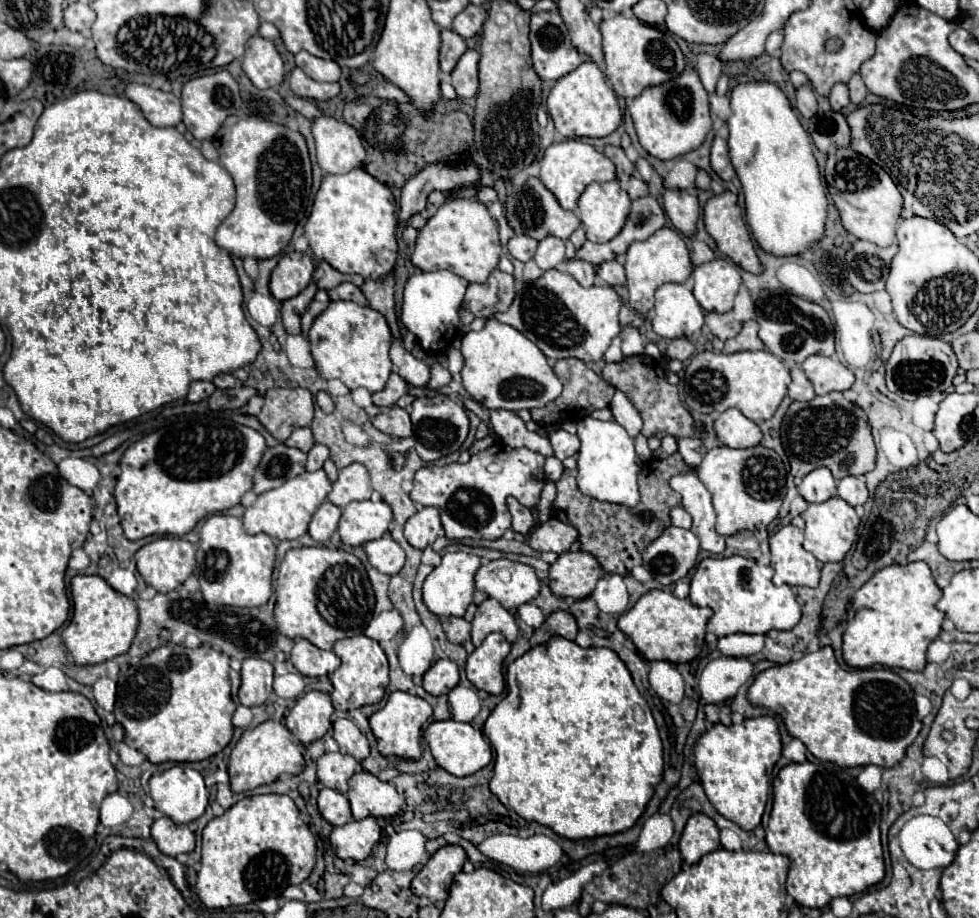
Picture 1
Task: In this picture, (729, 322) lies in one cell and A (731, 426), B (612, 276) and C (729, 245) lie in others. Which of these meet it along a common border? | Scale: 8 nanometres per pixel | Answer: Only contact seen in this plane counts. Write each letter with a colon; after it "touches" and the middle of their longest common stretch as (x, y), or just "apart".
A: apart
B: apart
C: apart

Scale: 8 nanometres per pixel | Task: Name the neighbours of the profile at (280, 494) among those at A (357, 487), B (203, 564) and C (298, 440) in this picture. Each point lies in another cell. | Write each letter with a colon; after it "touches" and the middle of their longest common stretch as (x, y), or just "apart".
A: touches (329, 491)
B: touches (258, 533)
C: apart

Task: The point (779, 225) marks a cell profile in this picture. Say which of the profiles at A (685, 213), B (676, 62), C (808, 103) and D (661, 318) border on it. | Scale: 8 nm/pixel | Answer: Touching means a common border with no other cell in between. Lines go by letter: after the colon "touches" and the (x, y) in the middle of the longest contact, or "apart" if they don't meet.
A: apart
B: apart
C: touches (797, 113)
D: apart

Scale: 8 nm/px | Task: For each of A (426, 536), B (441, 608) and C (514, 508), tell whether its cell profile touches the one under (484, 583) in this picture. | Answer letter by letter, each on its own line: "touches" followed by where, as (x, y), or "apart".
A: apart
B: touches (475, 573)
C: apart

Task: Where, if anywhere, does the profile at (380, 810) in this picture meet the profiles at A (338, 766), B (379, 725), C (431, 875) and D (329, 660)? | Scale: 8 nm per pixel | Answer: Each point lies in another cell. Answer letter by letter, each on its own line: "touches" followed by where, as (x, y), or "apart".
A: touches (348, 781)
B: apart
C: apart
D: apart

